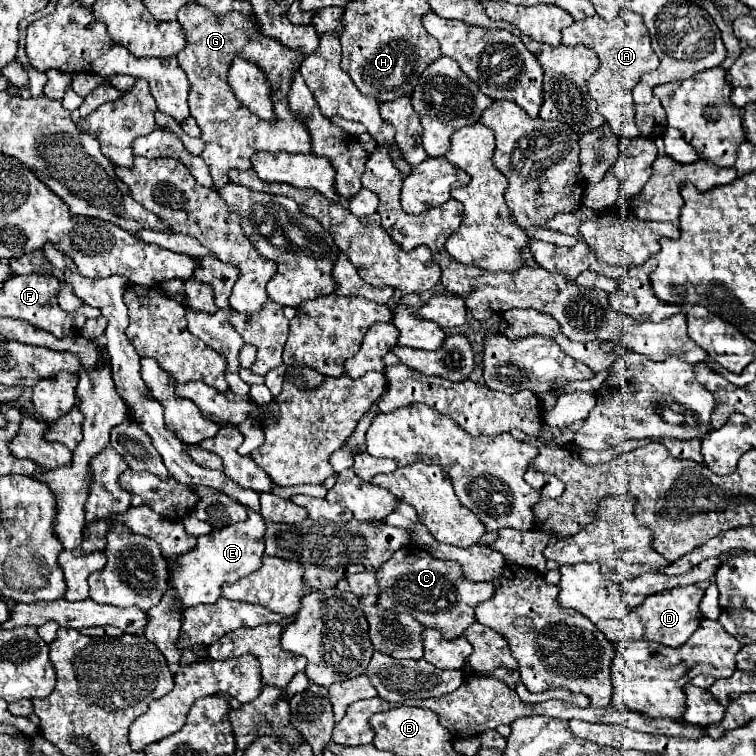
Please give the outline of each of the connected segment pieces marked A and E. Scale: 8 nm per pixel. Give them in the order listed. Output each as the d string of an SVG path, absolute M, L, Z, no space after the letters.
M620 10L620 14L612 22L606 22L600 16L576 20L562 30L562 42L568 46L582 44L596 52L596 56L600 58L600 66L596 74L592 74L592 78L588 80L590 96L598 102L598 110L606 118L614 134L626 140L638 136L640 132L634 126L632 88L640 80L640 74L652 72L660 64L660 58L656 58L656 52L650 46L650 32L644 26L642 18L632 10Z
M248 510L246 522L236 522L222 530L214 530L198 538L194 550L176 558L176 564L170 568L170 582L178 590L182 608L196 604L212 604L220 598L220 588L224 582L236 582L236 578L248 576L260 568L264 554L264 520L258 512Z

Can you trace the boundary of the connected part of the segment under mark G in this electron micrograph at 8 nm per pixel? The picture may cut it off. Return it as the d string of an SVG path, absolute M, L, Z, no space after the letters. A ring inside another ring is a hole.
M188 2L188 6L180 8L178 22L184 26L188 38L188 44L180 52L178 62L190 80L190 96L188 96L190 116L196 118L202 130L202 140L206 142L206 148L200 156L210 168L214 188L220 188L228 182L230 168L248 170L252 154L260 150L268 152L284 150L284 152L304 152L304 154L312 152L312 138L308 134L308 126L304 126L304 122L300 122L300 118L292 114L286 96L294 74L298 72L300 64L306 58L302 50L286 48L274 38L264 36L260 24L252 22L252 18L244 18L242 14L226 14L224 18L216 18L214 14L208 14L204 6L196 6L196 2ZM234 56L244 56L250 62L256 62L266 72L272 84L272 100L278 116L276 124L256 118L236 102L226 82L226 72Z

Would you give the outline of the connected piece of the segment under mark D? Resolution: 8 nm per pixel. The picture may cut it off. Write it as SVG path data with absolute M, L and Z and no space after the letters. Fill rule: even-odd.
M696 584L678 586L672 590L664 590L664 592L648 596L638 608L630 610L620 620L600 620L596 626L614 644L624 640L652 640L652 642L660 642L660 644L676 648L676 646L682 646L698 628L702 620L702 612L700 612L702 596L704 596L704 590Z

